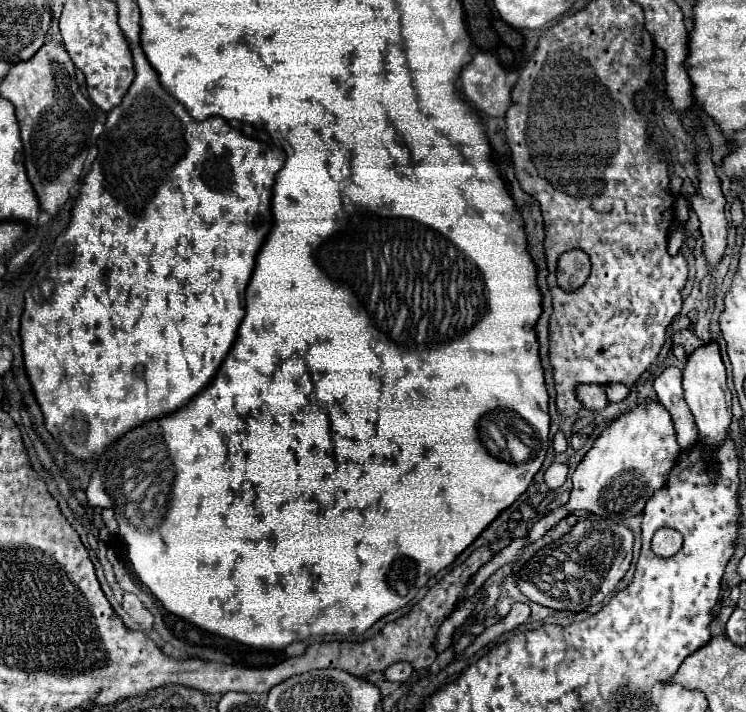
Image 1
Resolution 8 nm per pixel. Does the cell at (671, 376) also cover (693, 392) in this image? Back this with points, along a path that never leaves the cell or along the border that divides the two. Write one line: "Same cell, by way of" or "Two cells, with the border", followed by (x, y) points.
Two cells, with the border (683, 371), (682, 387), (684, 399), (690, 411), (694, 414), (695, 426), (698, 428), (696, 443)

